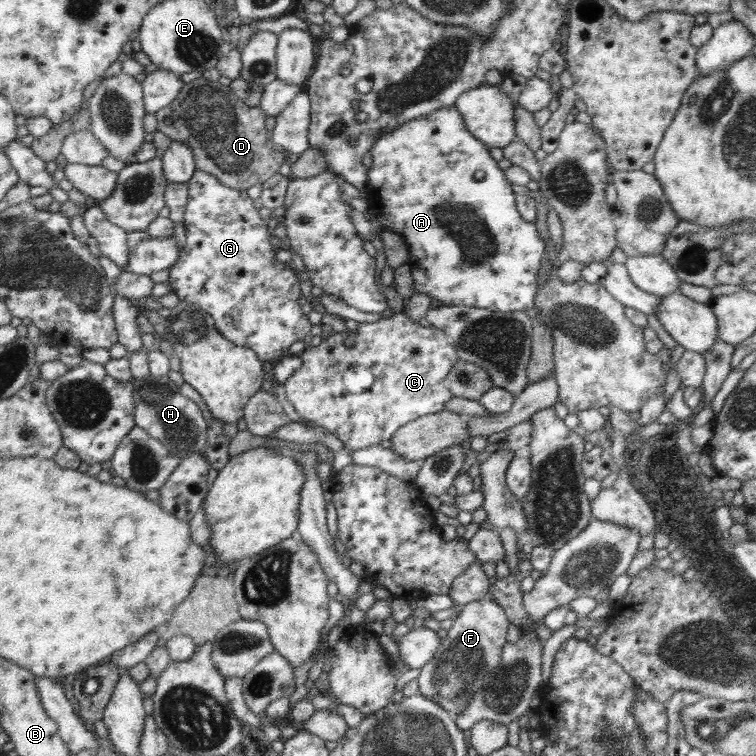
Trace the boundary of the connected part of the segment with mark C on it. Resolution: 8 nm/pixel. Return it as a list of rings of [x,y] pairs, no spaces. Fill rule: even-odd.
[[[404,312],[394,313],[373,323],[358,323],[355,330],[348,329],[322,340],[318,346],[305,348],[299,354],[302,366],[284,381],[286,399],[305,422],[314,422],[328,434],[343,443],[345,450],[361,450],[391,440],[398,428],[403,428],[416,418],[442,412],[446,403],[453,400],[454,393],[446,385],[450,368],[458,362],[456,347],[442,330],[424,322],[416,322]],[[351,365],[368,367],[374,373],[370,392],[351,394],[343,381],[344,371]]]

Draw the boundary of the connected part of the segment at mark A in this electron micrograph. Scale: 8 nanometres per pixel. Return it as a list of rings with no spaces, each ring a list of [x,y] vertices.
[[[454,105],[434,110],[426,115],[418,116],[400,123],[398,127],[383,132],[372,145],[372,164],[368,170],[368,180],[364,190],[366,191],[366,203],[363,205],[376,220],[382,224],[383,230],[400,234],[408,244],[407,263],[412,268],[412,281],[415,292],[426,293],[436,300],[442,300],[444,305],[464,305],[474,308],[486,308],[492,312],[527,312],[534,309],[534,296],[538,292],[539,272],[546,250],[544,241],[536,230],[534,223],[524,220],[516,208],[516,195],[512,190],[511,182],[504,175],[504,171],[498,167],[496,160],[490,155],[489,147],[466,129],[464,115]]]

